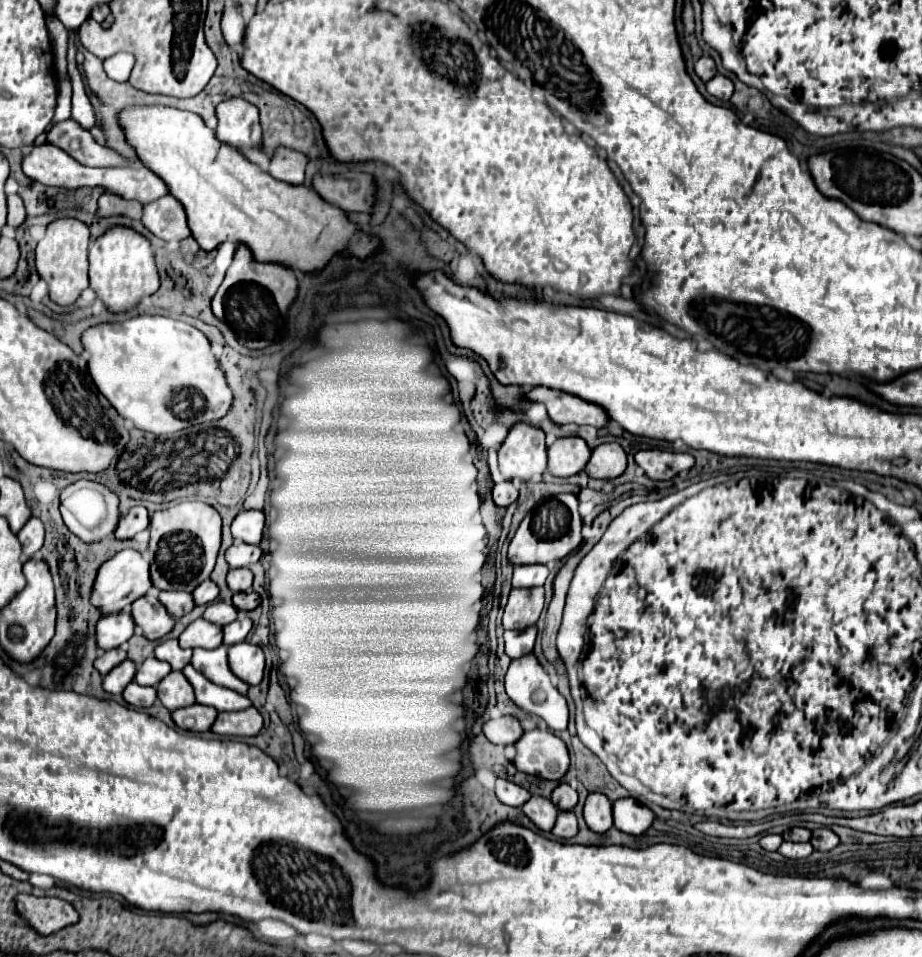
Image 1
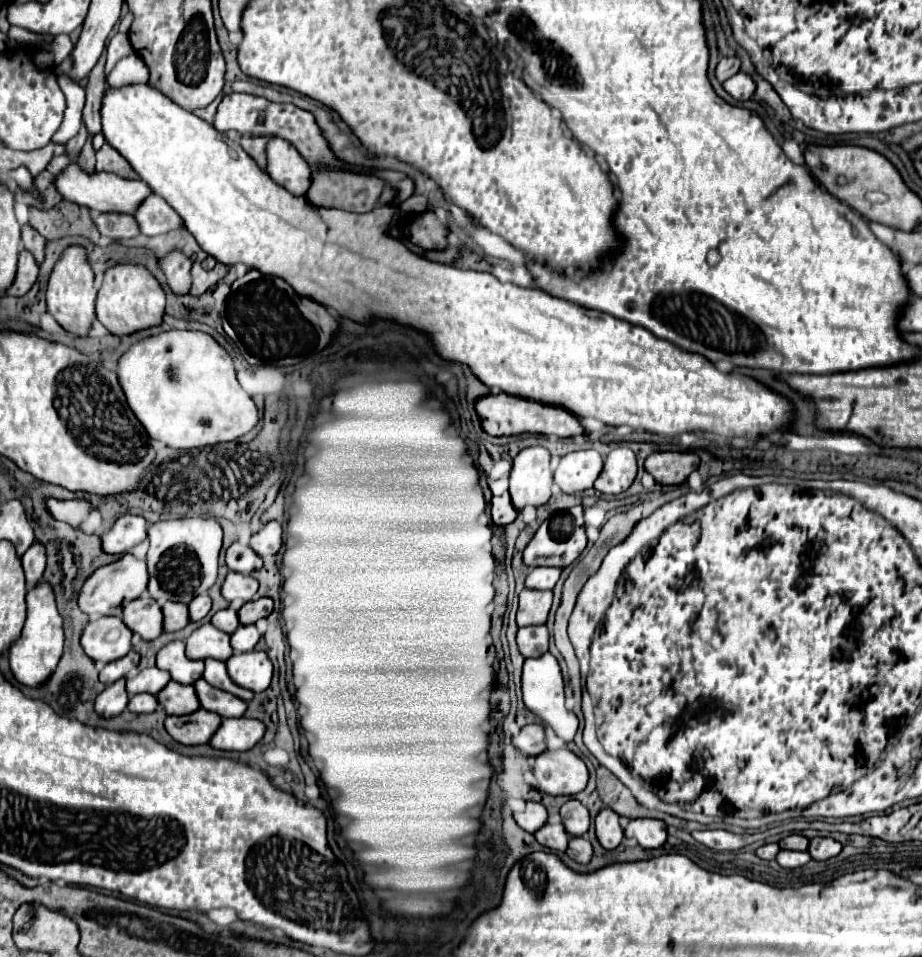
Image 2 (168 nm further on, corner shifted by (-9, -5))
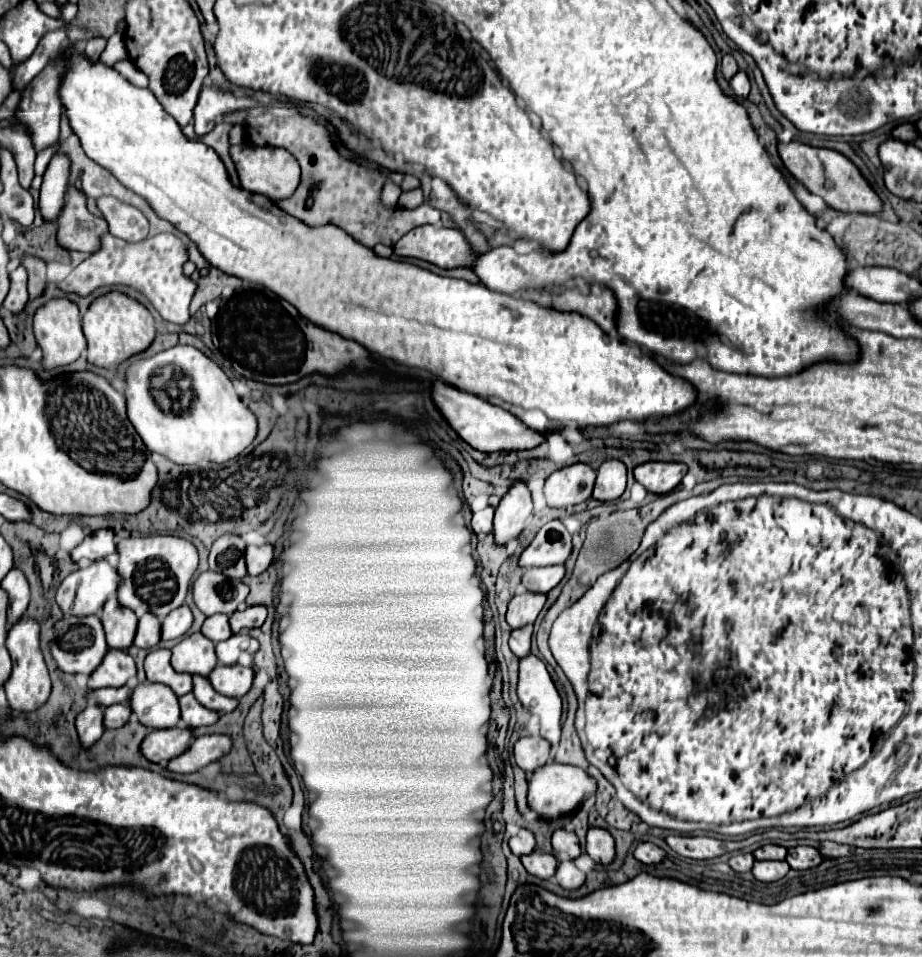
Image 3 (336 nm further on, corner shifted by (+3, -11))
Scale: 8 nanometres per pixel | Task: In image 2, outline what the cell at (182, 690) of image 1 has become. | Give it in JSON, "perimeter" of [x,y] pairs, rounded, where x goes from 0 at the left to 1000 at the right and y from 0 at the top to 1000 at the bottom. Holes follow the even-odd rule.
{"perimeter":[[[183,712],[183,716],[172,722],[170,730],[179,737],[181,747],[203,747],[218,739],[209,716],[194,716],[192,712]]]}

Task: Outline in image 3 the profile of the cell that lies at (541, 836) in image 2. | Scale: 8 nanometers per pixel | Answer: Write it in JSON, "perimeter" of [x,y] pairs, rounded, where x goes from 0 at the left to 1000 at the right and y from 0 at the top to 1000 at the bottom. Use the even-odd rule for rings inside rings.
{"perimeter":[[[578,889],[576,893],[569,893],[565,898],[567,906],[572,908],[572,912],[585,916],[585,918],[598,918],[602,914],[602,908],[604,908],[604,898],[595,891],[585,891],[585,889]]]}

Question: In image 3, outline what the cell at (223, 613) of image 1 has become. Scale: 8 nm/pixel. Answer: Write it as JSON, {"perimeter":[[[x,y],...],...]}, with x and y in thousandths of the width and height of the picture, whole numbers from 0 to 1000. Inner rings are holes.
{"perimeter":[[[231,643],[231,645],[225,645],[218,659],[220,659],[231,672],[244,670],[244,668],[248,668],[248,666],[253,664],[251,657],[248,657],[248,645],[244,645],[244,643]]]}

